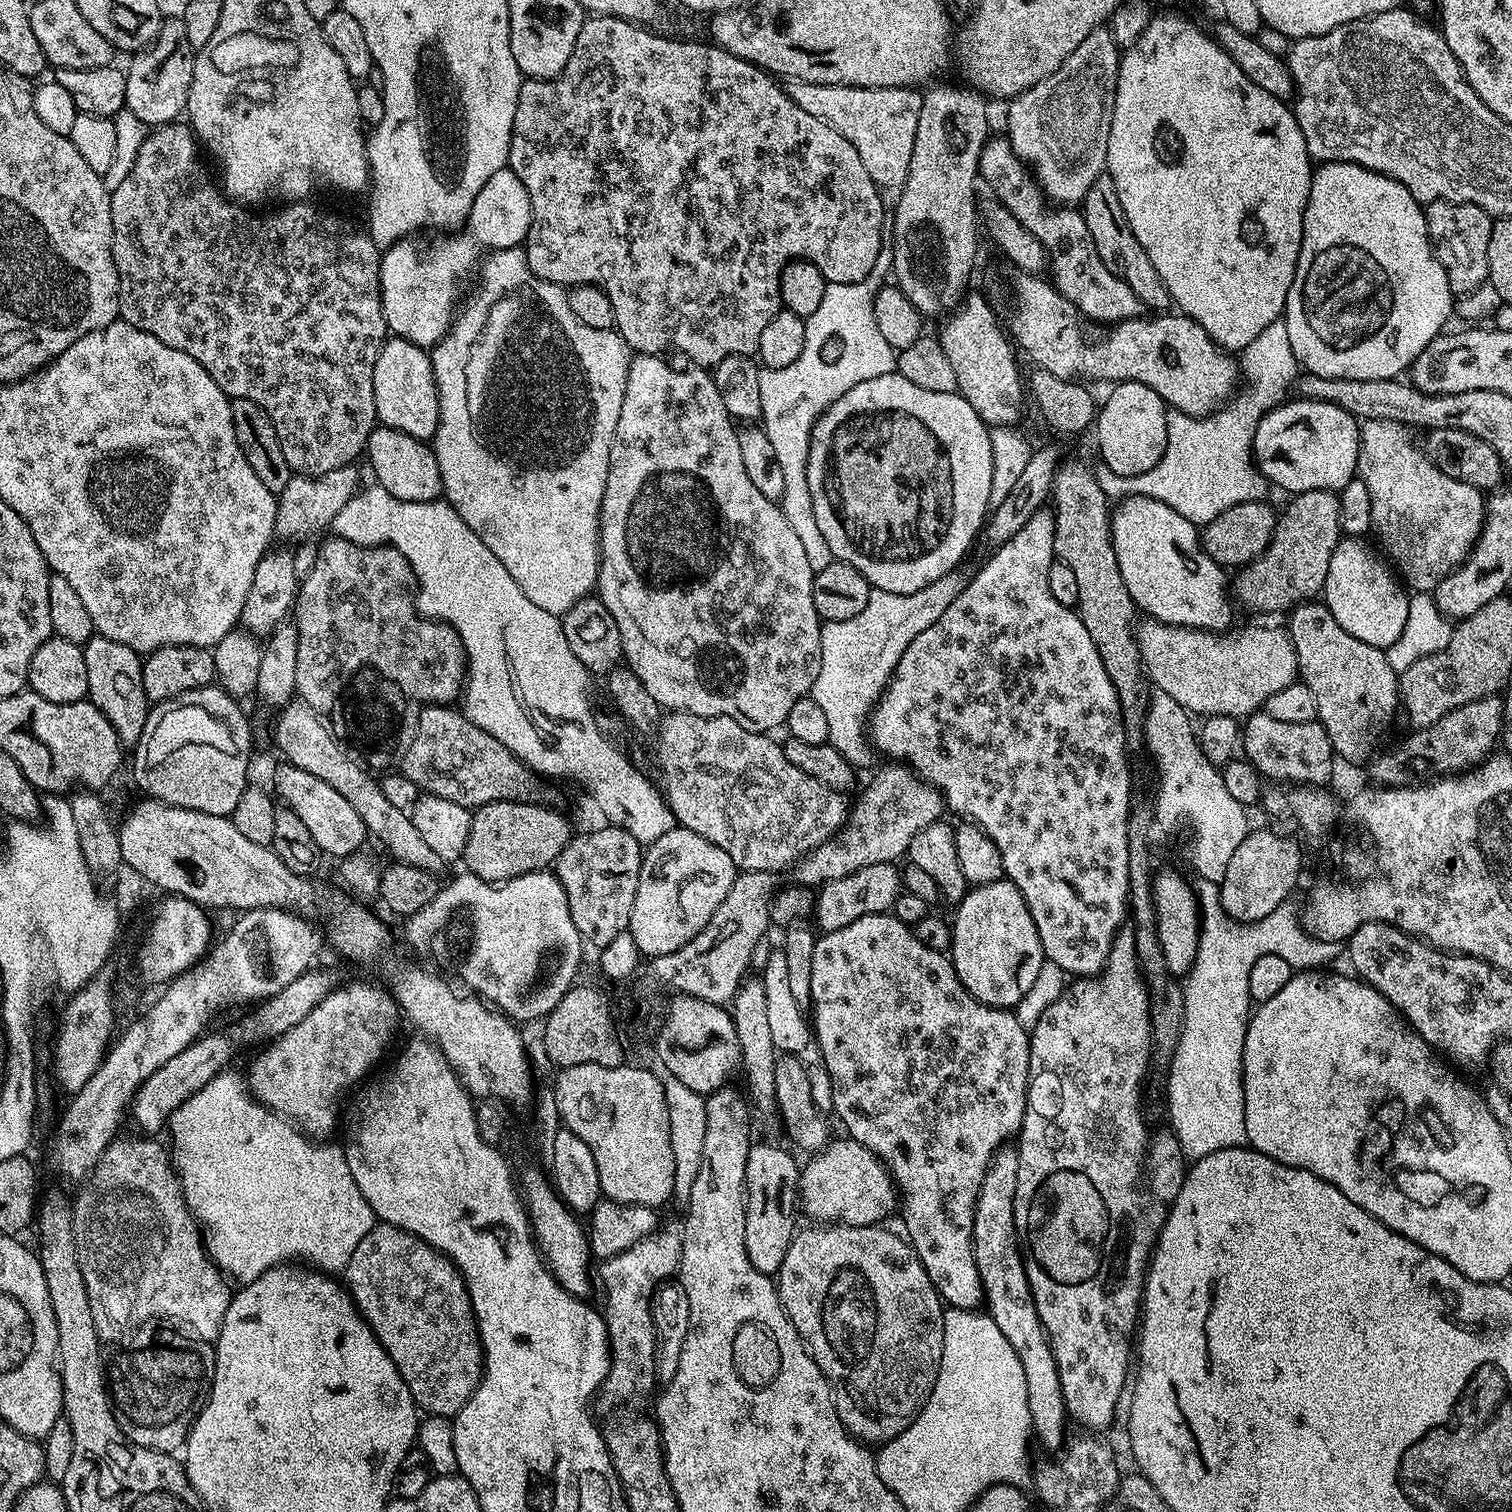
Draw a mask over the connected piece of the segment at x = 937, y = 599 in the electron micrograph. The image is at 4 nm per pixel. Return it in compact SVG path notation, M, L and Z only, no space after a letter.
M956 570L950 571L938 578L938 582L930 582L930 586L914 594L890 594L890 590L872 588L866 610L842 622L829 620L821 627L822 670L810 695L828 716L828 743L848 759L853 769L871 766L874 749L866 735L866 725L872 710L888 685L906 646L910 646L910 642L914 642L914 638L918 638L926 626L934 626L934 622L942 618L946 606L958 598L966 583L965 577L960 577L958 573Z

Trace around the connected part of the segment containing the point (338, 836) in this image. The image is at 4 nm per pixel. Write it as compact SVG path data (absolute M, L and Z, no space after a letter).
M287 762L281 765L272 776L273 782L276 783L275 795L282 801L283 807L291 808L294 814L298 814L306 830L310 830L310 838L314 838L321 853L325 857L336 856L335 858L359 853L369 835L366 822L362 822L354 806L350 806L350 802L346 802L346 798L342 798L342 794L338 794L334 786L326 786L322 778L314 778L314 774L306 774L306 770L298 770Z

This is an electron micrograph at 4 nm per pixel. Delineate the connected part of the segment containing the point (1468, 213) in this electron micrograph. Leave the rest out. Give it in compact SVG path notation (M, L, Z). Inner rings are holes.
M1436 200L1427 205L1428 236L1432 239L1432 247L1436 256L1446 270L1446 278L1450 282L1450 290L1456 296L1464 296L1470 290L1478 290L1478 286L1489 283L1488 251L1490 250L1490 234L1494 223L1493 217L1486 210L1473 204Z

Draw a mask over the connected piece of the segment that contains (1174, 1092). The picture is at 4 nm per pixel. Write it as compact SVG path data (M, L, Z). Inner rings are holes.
M1197 879L1194 887L1200 902L1200 941L1196 961L1182 984L1184 1029L1166 1075L1170 1131L1185 1157L1197 1161L1206 1154L1248 1144L1244 1043L1254 1008L1250 998L1250 966L1254 966L1262 954L1278 954L1278 958L1290 962L1293 970L1320 970L1327 960L1335 958L1337 945L1311 936L1292 902L1278 906L1278 910L1266 914L1266 918L1243 924L1222 906L1217 881Z

